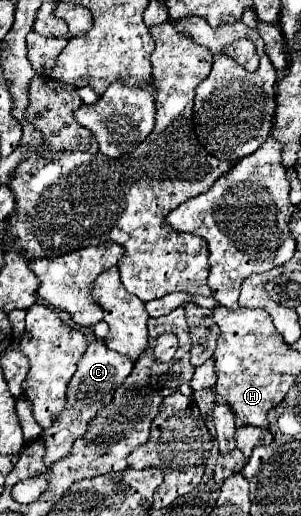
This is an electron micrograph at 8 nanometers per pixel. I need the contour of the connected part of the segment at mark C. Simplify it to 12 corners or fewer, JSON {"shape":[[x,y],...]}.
{"shape":[[92,341],[68,385],[68,409],[42,431],[50,467],[132,373],[130,357]]}

